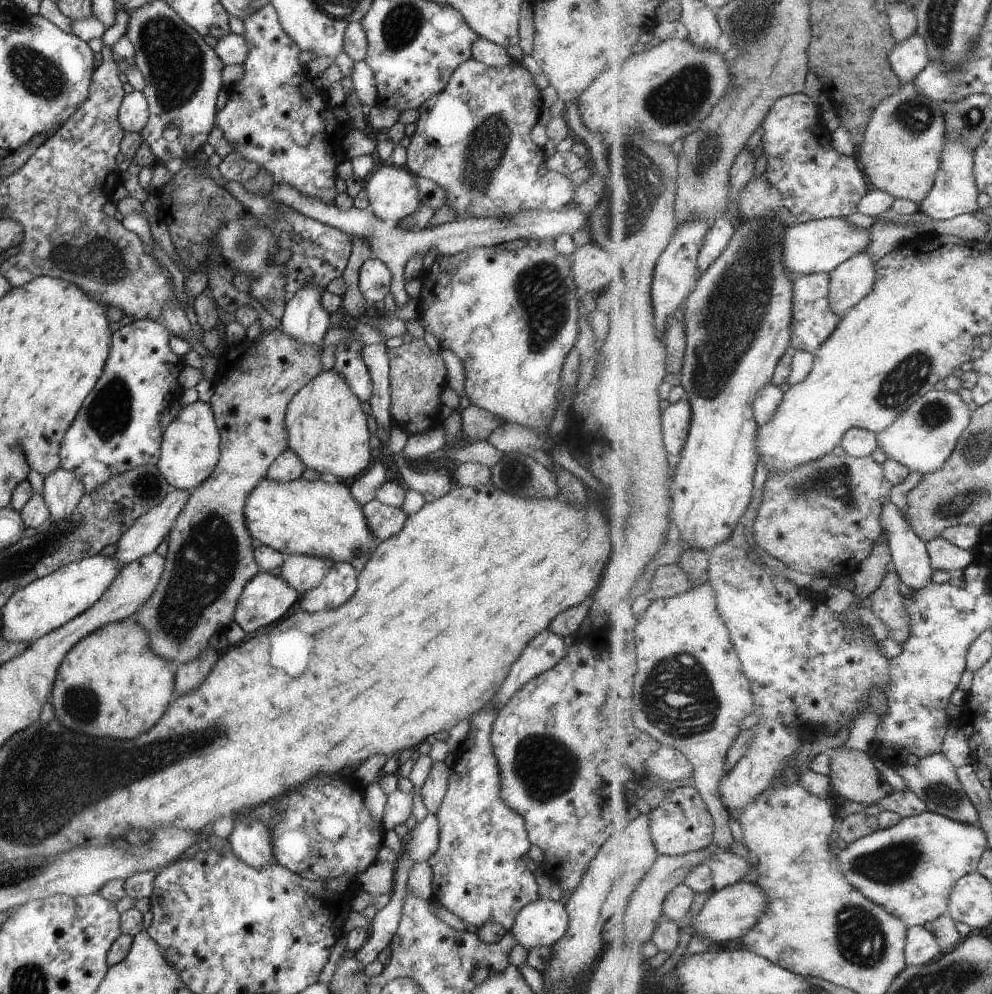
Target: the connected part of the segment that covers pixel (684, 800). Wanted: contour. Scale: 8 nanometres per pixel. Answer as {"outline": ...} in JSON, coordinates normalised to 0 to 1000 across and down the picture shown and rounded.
{"outline":[[[701,791],[671,793],[667,808],[655,814],[655,832],[658,847],[666,860],[686,861],[719,848],[721,829],[713,808]]]}

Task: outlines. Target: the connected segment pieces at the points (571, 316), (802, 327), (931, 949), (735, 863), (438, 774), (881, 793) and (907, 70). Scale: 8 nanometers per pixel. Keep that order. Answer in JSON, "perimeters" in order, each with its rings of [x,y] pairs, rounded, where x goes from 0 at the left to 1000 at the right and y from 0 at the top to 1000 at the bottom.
{"perimeters":[[[[495,246],[479,248],[465,256],[441,257],[430,274],[424,278],[424,288],[421,297],[421,306],[426,309],[425,317],[422,318],[427,334],[432,334],[444,345],[445,351],[454,352],[468,368],[467,390],[474,406],[502,419],[506,425],[521,426],[546,438],[551,438],[551,431],[555,420],[561,408],[560,396],[564,388],[564,375],[573,352],[579,348],[583,335],[583,320],[588,317],[587,311],[592,307],[583,307],[581,297],[581,286],[579,285],[576,271],[576,260],[569,256],[564,256],[557,246],[541,246],[535,249],[532,246],[521,252],[511,252],[509,247]]],[[[820,275],[800,282],[800,340],[797,349],[822,356],[825,350],[841,335],[848,322],[837,309],[836,290],[838,277]]],[[[923,932],[915,935],[913,950],[913,969],[928,972],[940,969],[949,962],[949,953],[945,943],[934,934]]],[[[723,856],[716,865],[719,895],[724,896],[747,887],[760,874],[759,868],[741,858]]],[[[447,766],[436,768],[429,785],[424,793],[422,793],[424,807],[432,819],[440,821],[445,804],[450,796],[452,779],[453,773]]],[[[844,753],[838,764],[837,785],[841,795],[860,807],[883,815],[885,807],[900,798],[898,789],[880,772],[880,765],[873,756]]],[[[922,34],[916,41],[903,44],[897,54],[897,63],[910,85],[920,84],[938,63],[932,39]]]]}

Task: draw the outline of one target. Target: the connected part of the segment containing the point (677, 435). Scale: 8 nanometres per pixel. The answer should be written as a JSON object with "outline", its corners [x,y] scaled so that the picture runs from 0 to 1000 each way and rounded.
{"outline":[[[684,403],[674,407],[667,416],[671,452],[678,461],[684,461],[696,440],[699,411],[696,404]]]}

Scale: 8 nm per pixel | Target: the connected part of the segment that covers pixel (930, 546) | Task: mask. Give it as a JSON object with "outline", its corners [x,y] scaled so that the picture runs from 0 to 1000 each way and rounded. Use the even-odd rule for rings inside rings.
{"outline":[[[947,540],[933,546],[939,567],[945,573],[962,574],[974,572],[982,567],[983,561],[979,554],[970,552],[953,540]]]}

